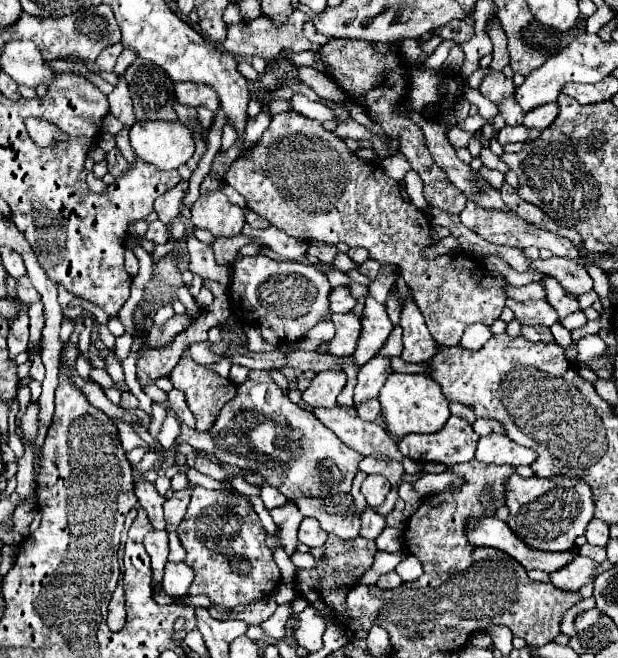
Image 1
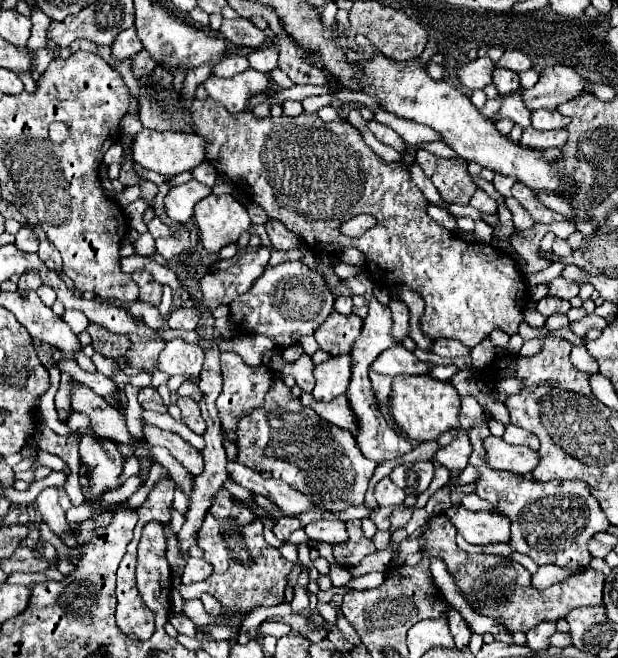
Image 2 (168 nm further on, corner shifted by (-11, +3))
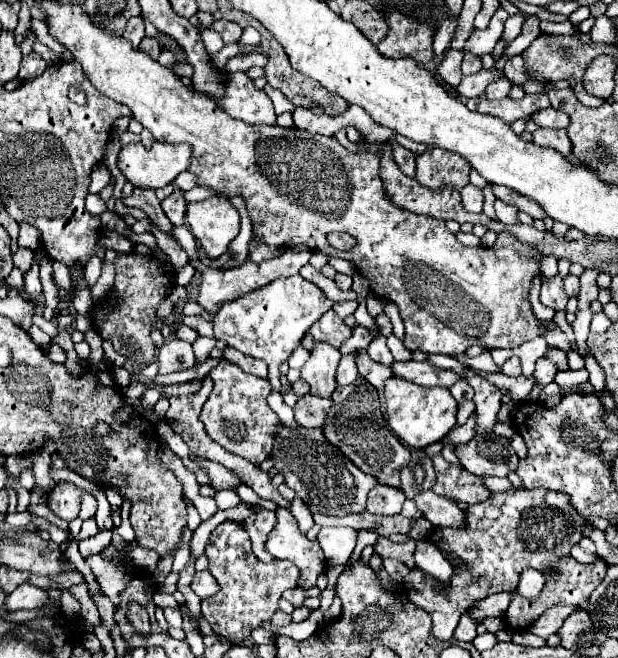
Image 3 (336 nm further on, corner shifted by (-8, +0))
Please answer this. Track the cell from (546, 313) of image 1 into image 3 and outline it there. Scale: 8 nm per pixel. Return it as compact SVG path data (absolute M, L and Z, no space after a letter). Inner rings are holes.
M556 275L550 281L542 281L542 291L540 291L540 301L542 305L554 309L554 311L562 311L566 313L566 301L568 295L562 289L562 277Z

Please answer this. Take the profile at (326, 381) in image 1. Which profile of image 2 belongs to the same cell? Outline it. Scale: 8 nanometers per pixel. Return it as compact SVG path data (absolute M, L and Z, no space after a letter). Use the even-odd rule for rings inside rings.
M339 354L331 356L327 362L317 364L313 370L315 376L315 400L329 402L339 394L345 394L351 378L351 356Z

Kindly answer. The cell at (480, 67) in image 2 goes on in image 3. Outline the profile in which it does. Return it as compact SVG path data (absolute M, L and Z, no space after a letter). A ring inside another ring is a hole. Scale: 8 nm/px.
M450 49L450 51L446 53L446 57L442 59L440 67L438 67L440 77L442 77L450 87L454 87L454 89L460 85L460 81L462 81L462 77L464 77L462 71L460 71L460 59L462 59L462 53Z

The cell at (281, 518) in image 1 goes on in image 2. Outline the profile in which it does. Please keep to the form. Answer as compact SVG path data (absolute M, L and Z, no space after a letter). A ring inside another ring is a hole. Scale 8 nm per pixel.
M281 518L281 520L277 520L273 532L275 532L275 536L277 536L281 542L289 542L291 532L295 532L297 528L299 528L299 520L297 520L297 518Z

